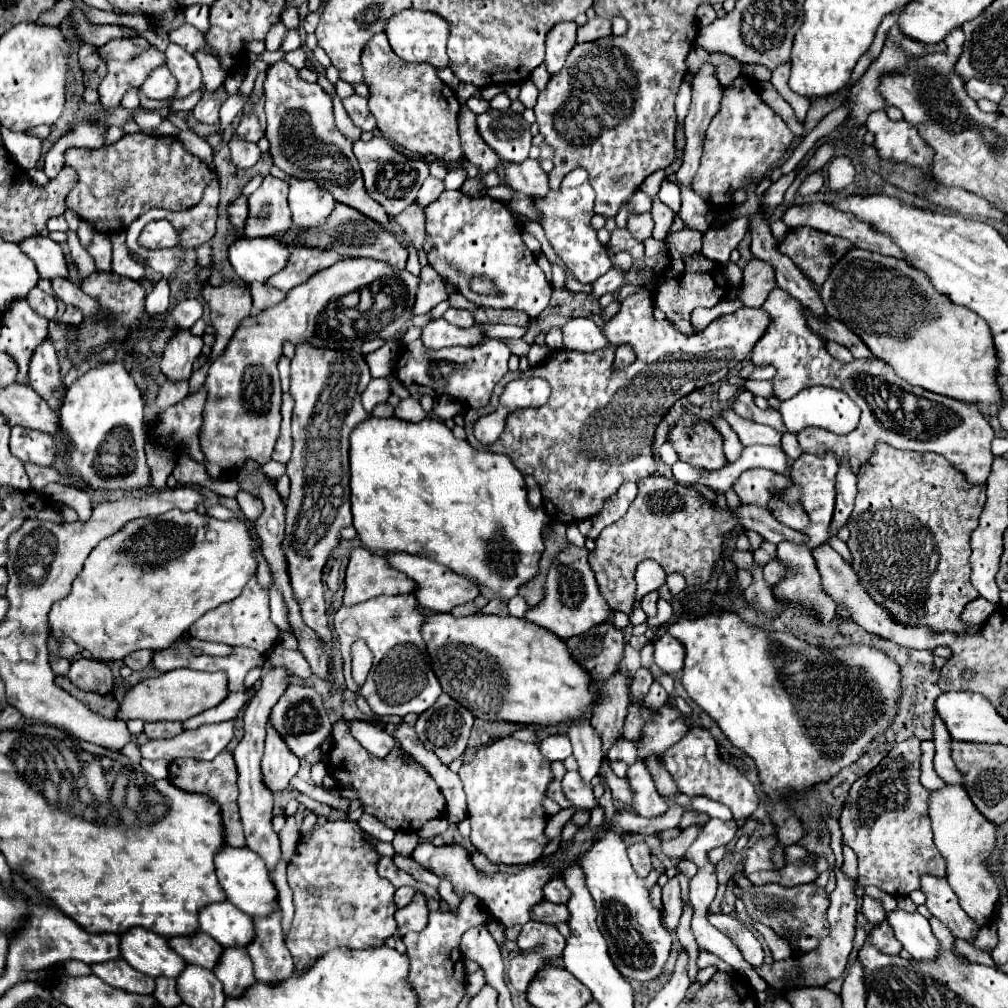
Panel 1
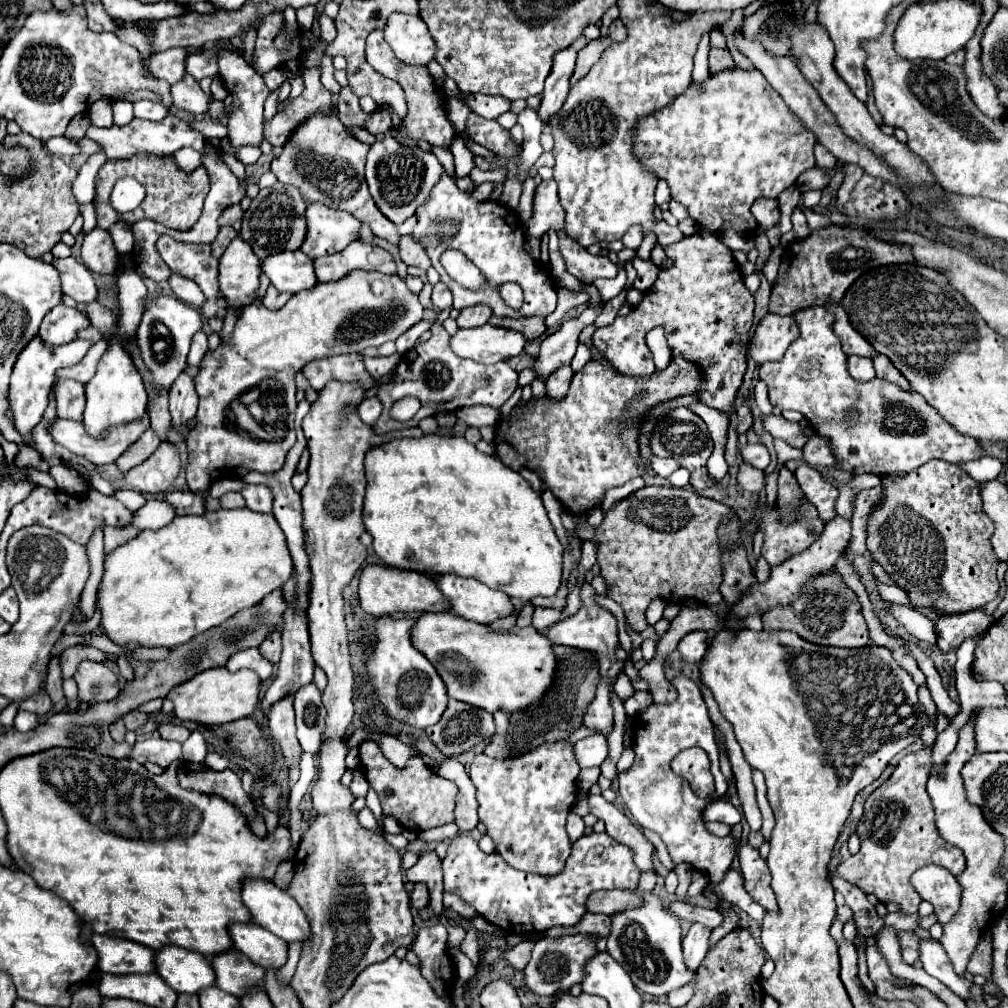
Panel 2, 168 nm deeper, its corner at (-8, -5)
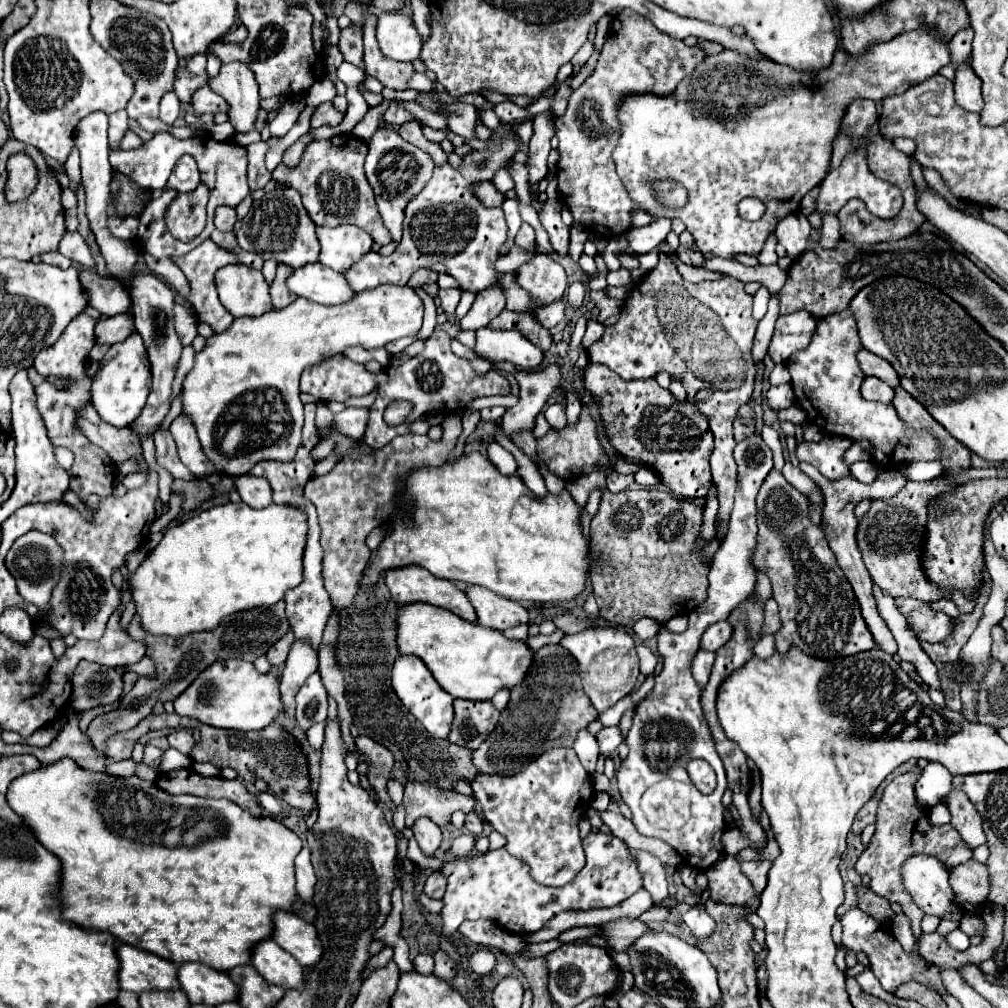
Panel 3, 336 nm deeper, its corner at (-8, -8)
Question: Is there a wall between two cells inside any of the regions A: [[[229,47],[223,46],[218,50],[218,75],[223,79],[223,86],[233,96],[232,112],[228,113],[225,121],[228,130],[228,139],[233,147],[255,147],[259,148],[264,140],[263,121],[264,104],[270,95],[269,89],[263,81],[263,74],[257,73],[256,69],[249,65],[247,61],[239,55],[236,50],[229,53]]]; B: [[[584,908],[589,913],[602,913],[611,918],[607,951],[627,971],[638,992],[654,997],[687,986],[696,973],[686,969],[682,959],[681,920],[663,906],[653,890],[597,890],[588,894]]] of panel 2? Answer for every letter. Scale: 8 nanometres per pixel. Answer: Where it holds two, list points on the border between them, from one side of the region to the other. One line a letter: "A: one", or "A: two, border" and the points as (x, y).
A: one
B: two, border (635, 891), (640, 900), (638, 904), (621, 909), (618, 912), (612, 912), (609, 915)

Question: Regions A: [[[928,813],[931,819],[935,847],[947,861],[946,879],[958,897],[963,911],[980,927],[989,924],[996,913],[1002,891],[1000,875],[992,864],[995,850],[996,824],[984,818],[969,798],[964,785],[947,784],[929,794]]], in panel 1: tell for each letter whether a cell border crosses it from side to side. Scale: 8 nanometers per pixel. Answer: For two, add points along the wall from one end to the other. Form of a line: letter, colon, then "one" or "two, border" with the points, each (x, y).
A: one

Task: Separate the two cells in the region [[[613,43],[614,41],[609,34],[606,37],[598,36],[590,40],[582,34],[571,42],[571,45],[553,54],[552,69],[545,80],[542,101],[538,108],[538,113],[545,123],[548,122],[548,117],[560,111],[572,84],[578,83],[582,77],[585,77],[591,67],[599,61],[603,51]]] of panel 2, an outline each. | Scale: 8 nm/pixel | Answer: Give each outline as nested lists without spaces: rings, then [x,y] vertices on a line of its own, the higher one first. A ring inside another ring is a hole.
[[[582,35],[571,45],[553,54],[552,69],[545,80],[542,101],[538,108],[541,119],[546,123],[548,117],[560,111],[572,86],[571,77],[577,60],[578,51],[587,43]]]
[[[609,34],[606,37],[598,36],[594,39],[587,40],[587,43],[578,51],[571,83],[578,83],[582,77],[585,77],[591,67],[599,61],[603,51],[613,43],[614,41]]]

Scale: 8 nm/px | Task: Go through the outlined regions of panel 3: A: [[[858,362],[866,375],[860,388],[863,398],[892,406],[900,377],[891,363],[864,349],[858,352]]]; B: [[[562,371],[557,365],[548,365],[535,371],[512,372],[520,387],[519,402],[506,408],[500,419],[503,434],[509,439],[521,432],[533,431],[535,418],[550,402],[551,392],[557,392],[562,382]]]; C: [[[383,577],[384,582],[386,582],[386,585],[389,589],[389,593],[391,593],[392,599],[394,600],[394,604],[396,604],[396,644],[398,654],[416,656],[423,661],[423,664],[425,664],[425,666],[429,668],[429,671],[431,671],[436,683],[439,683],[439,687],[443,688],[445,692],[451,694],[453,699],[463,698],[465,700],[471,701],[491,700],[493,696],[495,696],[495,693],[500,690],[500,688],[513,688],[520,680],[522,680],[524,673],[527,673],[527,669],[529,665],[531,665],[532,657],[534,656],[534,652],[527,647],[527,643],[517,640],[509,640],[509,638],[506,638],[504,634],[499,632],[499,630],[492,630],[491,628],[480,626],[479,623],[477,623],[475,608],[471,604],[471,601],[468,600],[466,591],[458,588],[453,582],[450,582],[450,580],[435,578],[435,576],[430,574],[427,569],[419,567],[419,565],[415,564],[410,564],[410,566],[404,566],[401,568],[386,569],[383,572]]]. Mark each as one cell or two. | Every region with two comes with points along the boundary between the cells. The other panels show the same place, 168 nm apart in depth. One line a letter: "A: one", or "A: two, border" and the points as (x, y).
A: two, border (866, 376), (875, 376), (893, 389)
B: one
C: two, border (396, 605), (412, 601), (424, 601), (448, 609), (460, 617), (476, 623)

